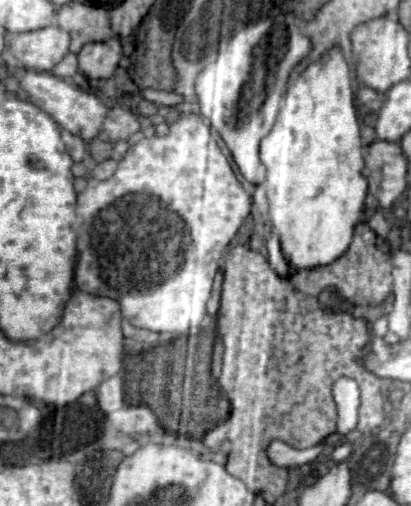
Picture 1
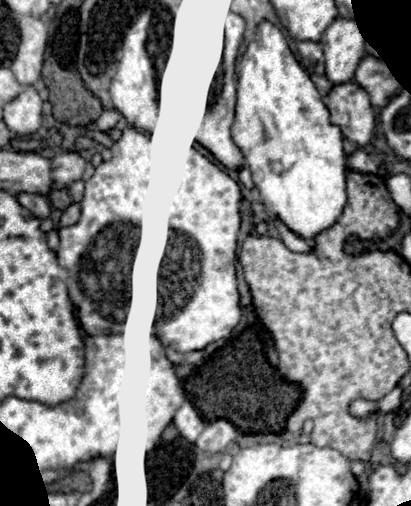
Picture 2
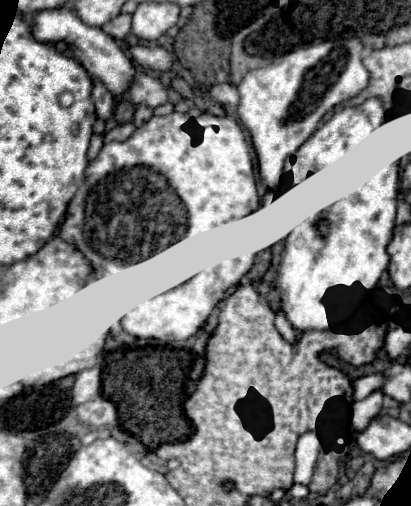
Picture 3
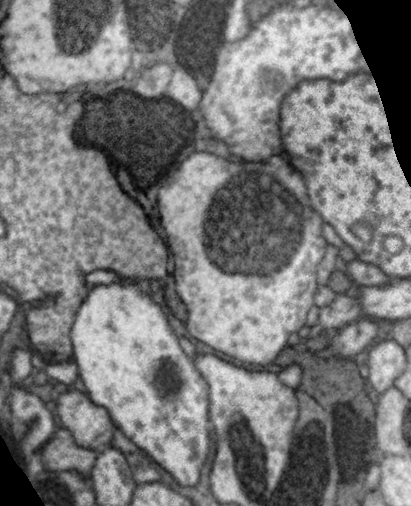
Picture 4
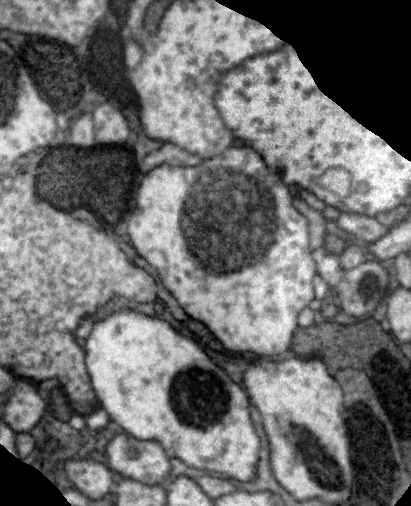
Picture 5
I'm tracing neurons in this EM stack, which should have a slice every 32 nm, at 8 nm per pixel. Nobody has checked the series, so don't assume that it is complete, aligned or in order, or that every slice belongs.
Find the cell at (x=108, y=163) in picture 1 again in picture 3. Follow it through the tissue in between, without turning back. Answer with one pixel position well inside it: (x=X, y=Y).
(x=123, y=132)

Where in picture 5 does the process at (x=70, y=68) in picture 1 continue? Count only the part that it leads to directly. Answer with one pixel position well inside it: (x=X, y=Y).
(x=403, y=264)

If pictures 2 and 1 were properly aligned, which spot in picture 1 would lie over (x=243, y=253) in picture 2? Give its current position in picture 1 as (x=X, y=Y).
(x=228, y=260)

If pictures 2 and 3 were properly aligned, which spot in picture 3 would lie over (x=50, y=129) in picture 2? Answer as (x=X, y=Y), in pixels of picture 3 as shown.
(x=161, y=51)

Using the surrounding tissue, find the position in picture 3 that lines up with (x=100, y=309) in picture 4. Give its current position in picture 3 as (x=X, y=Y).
(x=311, y=315)

